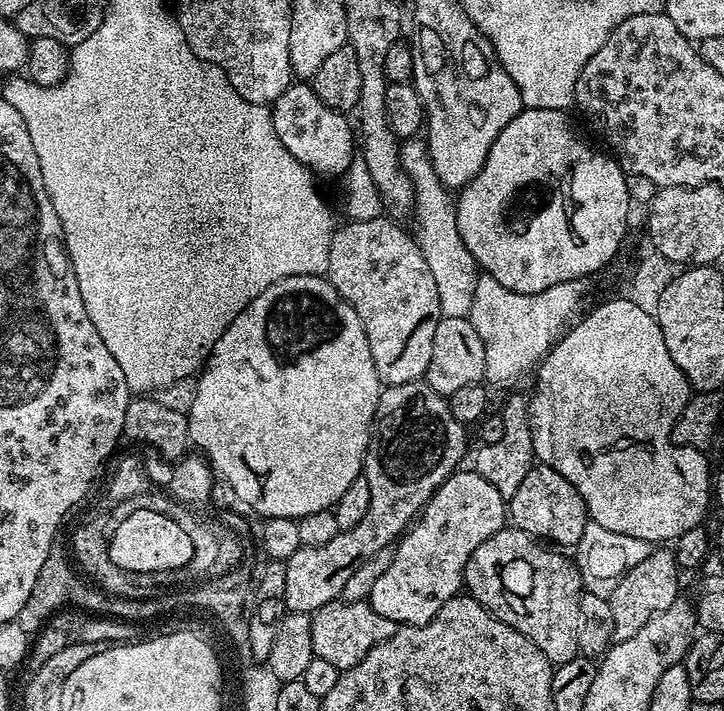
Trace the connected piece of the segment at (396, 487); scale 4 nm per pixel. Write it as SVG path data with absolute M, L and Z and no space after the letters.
M423 379L405 384L389 384L381 391L376 413L372 419L372 439L368 441L368 452L364 456L362 475L370 486L370 510L362 517L362 522L349 532L340 531L326 546L300 548L284 566L286 570L286 594L284 606L289 612L317 612L332 600L341 599L341 592L356 565L393 545L424 511L425 504L445 480L461 467L460 459L468 446L464 437L465 425L450 414L450 406L445 397L439 396Z

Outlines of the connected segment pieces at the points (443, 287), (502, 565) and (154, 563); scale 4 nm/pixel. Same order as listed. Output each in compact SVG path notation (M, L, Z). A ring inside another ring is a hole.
M408 138L401 143L400 165L406 170L416 191L414 216L416 212L416 220L420 223L420 233L415 233L414 239L420 245L422 254L426 258L426 266L430 266L430 275L434 277L434 283L438 285L440 314L450 318L469 317L474 303L474 286L478 286L482 269L462 242L462 234L456 225L453 197L438 178L438 174L434 174L423 139Z
M505 526L490 534L490 538L470 554L464 571L467 595L490 610L494 618L506 622L506 626L514 626L518 634L530 638L554 666L570 662L578 654L576 635L582 581L575 559L568 557L567 560L563 555L567 556L522 530Z
M133 507L131 514L124 518L114 536L108 540L110 562L114 566L122 566L122 570L135 572L170 572L191 561L191 542L185 531L178 526L174 518L153 509Z

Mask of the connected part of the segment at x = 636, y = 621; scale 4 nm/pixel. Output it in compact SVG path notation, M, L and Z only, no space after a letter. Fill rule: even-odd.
M657 547L638 566L634 566L621 580L615 581L607 593L610 611L614 617L613 641L634 638L650 618L666 610L678 598L680 584L676 581L678 569L674 554L667 547Z

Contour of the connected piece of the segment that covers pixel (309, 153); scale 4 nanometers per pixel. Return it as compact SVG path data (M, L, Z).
M293 82L291 86L278 97L275 104L271 105L270 115L272 125L286 150L298 158L307 168L311 168L317 177L336 176L343 177L352 165L354 153L352 153L352 140L354 144L354 128L348 125L349 117L343 112L336 112L330 106L326 106L318 98L318 94L313 90L311 83Z

